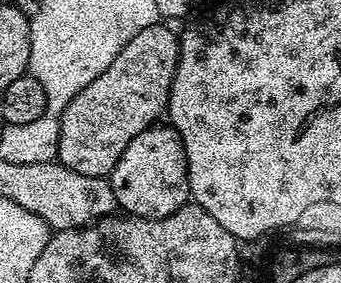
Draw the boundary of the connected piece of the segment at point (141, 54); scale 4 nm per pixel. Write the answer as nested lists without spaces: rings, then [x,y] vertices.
[[[159,21],[148,29],[140,29],[140,33],[136,33],[136,37],[132,37],[132,41],[128,41],[128,45],[120,49],[112,65],[108,65],[108,69],[104,69],[104,73],[100,73],[100,77],[96,77],[92,85],[84,85],[84,89],[76,93],[76,97],[62,110],[57,162],[76,173],[84,173],[84,177],[109,176],[116,161],[120,161],[124,149],[128,149],[128,141],[132,141],[132,137],[139,133],[144,133],[144,129],[155,126],[161,120],[158,118],[167,114],[170,90],[178,64],[180,38],[179,32],[170,27],[173,26]]]

